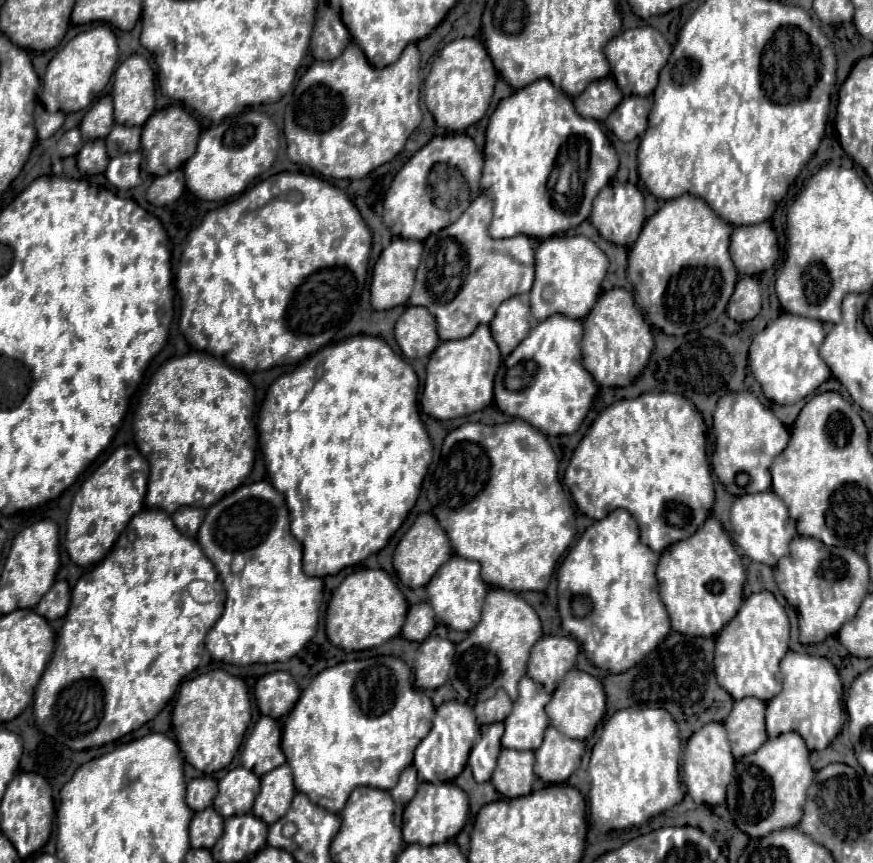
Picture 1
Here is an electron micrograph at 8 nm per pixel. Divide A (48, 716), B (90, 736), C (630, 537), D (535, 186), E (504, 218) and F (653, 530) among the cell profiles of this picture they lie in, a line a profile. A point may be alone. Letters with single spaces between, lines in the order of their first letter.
A B
C
D E
F

